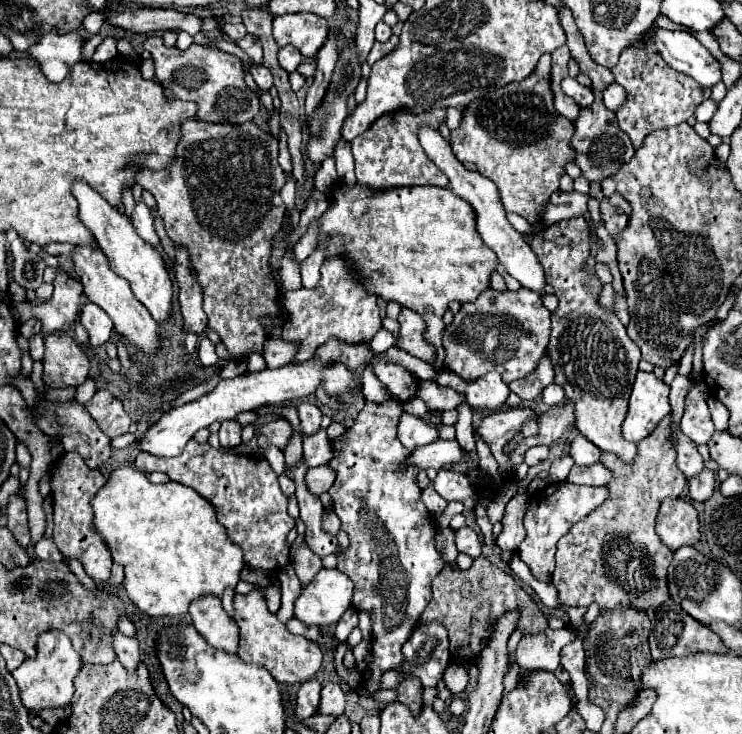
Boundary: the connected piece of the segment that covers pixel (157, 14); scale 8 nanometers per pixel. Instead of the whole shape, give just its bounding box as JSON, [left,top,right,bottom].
[110,9,202,37]

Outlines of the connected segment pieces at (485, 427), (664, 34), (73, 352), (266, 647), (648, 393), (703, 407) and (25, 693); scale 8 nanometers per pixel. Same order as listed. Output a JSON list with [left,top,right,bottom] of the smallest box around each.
[[476,407,538,465],[652,27,722,87],[44,333,90,387],[234,589,324,685],[622,371,670,441],[682,373,714,445],[12,631,82,715]]

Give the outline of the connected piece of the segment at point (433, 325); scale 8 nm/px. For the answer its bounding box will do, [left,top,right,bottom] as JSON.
[318,183,498,343]

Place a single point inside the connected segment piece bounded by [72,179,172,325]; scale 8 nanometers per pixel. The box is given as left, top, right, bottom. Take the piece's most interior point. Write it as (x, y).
(140, 264)

